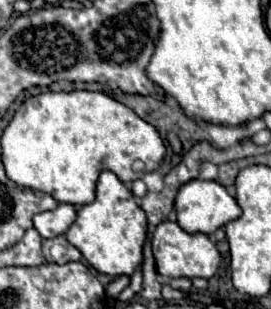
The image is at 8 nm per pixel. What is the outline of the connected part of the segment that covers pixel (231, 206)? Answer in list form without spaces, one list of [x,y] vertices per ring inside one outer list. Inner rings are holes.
[[[193,179],[181,187],[175,199],[175,211],[177,211],[177,223],[183,225],[187,233],[207,233],[207,235],[241,215],[241,207],[237,205],[235,197],[231,197],[221,183],[205,179]]]

